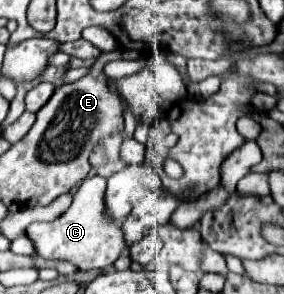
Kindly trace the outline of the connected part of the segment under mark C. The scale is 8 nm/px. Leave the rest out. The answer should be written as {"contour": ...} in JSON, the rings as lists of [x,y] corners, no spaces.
{"contour":[[[87,177],[73,193],[73,203],[61,217],[49,223],[29,225],[27,237],[33,241],[37,255],[43,259],[67,259],[81,269],[109,269],[117,261],[117,257],[125,251],[125,241],[121,227],[103,217],[105,185],[107,179],[103,177]]]}

